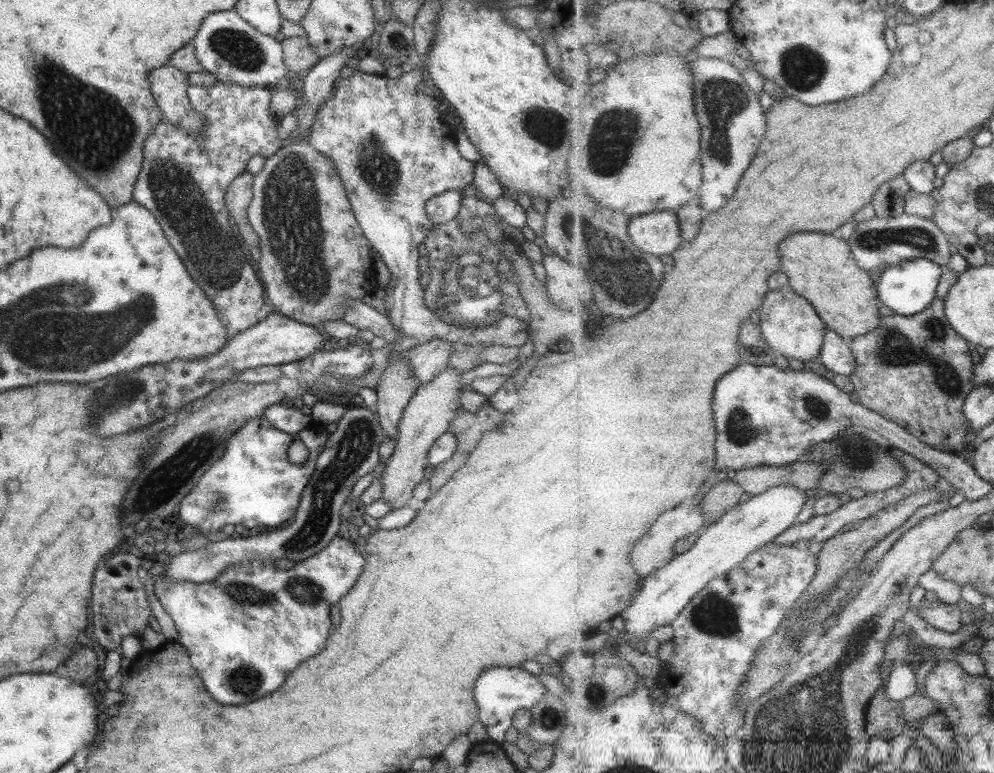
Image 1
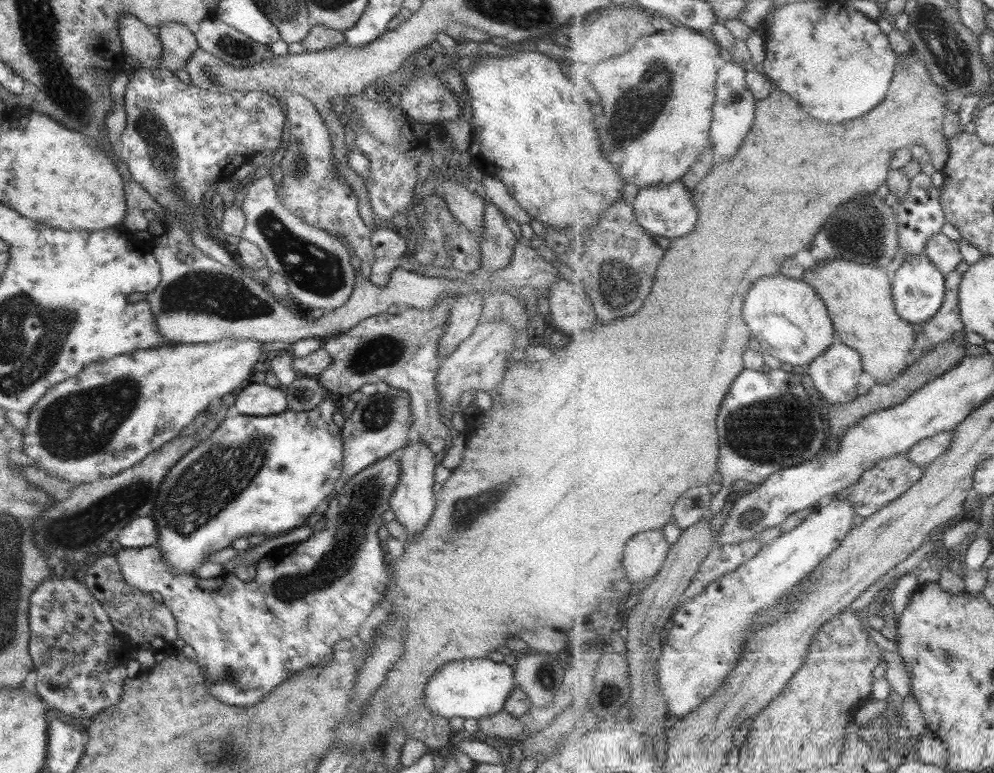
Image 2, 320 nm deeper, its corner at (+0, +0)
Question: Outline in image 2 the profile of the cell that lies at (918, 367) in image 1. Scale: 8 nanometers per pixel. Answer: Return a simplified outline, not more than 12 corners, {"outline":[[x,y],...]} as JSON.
{"outline":[[946,274],[946,300],[922,324],[909,366],[967,330],[959,308],[964,275]]}

